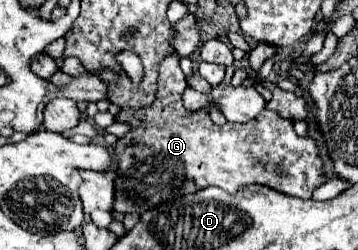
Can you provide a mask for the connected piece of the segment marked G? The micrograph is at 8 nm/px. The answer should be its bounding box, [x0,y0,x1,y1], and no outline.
[115,54,327,214]

